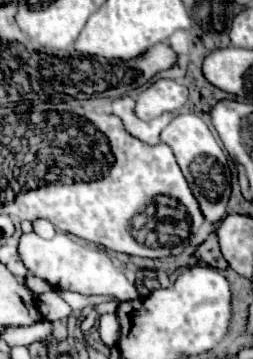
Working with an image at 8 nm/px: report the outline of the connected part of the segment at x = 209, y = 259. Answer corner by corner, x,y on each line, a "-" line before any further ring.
210,233
210,235
206,237
206,241
196,247
194,257
196,257
200,263
204,263
204,265
208,265
208,267
214,267
214,269
220,269
220,271
224,271
224,269
228,267
228,261
224,259
224,255
222,255
222,251
220,251
218,235
216,235
216,233

